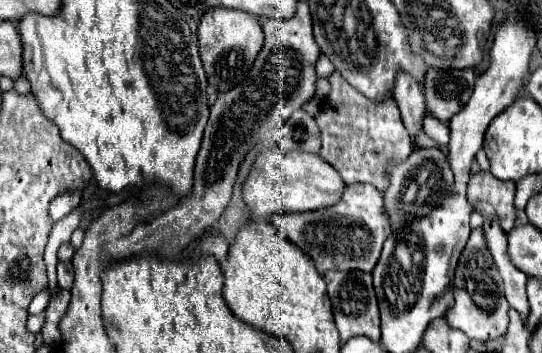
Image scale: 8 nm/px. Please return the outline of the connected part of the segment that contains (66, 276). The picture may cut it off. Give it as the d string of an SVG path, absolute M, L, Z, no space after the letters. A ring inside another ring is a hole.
M58 260L58 284L62 290L70 290L74 284L74 272L70 262L60 262Z

